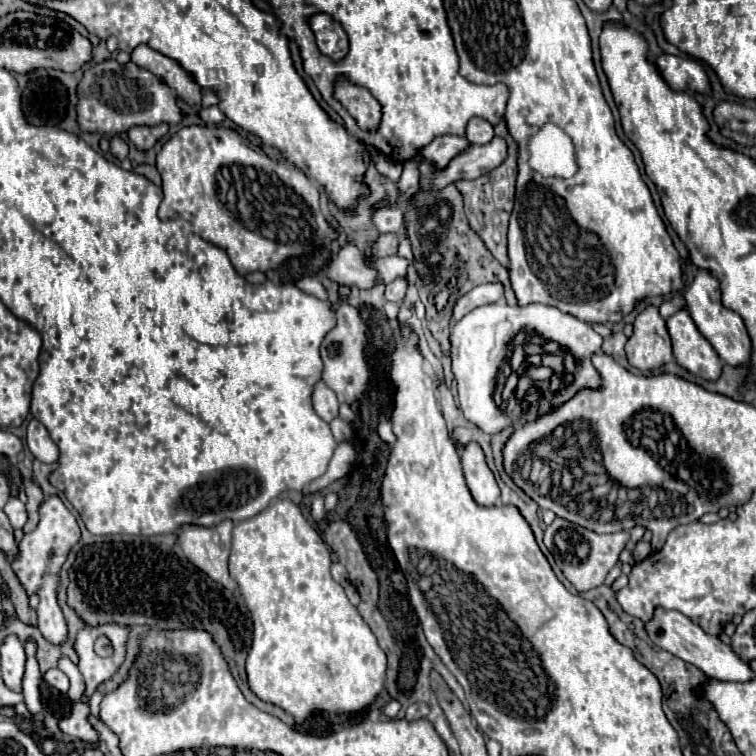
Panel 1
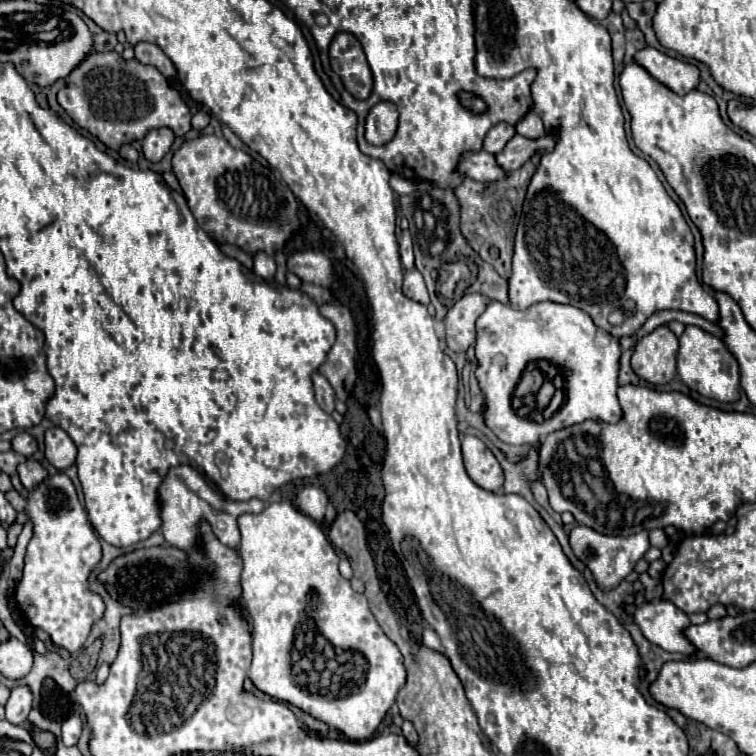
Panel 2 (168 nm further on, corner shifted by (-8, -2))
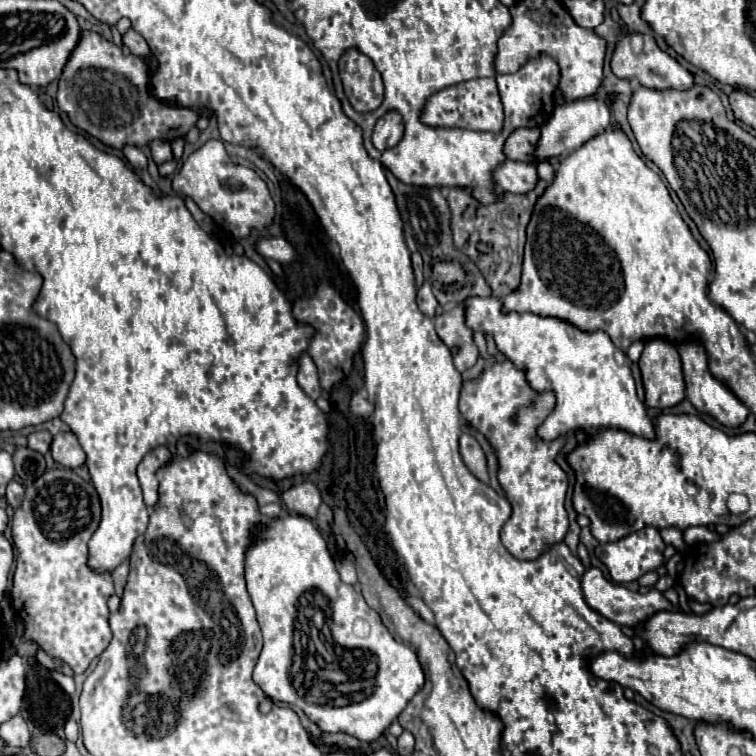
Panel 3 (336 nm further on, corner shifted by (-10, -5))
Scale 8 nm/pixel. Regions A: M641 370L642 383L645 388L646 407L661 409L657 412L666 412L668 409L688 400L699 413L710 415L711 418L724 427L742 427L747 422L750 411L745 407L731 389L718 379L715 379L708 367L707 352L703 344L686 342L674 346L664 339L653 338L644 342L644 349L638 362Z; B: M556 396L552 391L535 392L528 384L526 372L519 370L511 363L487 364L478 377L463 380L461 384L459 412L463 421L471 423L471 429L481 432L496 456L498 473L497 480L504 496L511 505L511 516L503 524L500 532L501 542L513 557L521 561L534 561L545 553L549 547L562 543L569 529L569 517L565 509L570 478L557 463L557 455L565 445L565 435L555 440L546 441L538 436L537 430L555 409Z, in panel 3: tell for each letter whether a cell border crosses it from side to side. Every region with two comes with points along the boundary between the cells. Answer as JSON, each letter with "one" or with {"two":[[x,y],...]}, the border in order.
{"A":{"two":[[676,346],[681,361],[686,399]]},"B":"one"}

